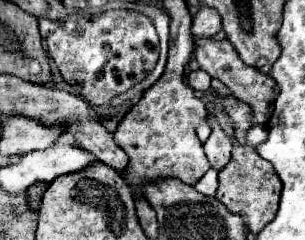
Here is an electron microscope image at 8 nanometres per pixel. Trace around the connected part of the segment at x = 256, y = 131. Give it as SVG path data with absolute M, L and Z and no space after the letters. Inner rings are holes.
M253 125L253 127L247 131L245 139L247 139L247 145L249 145L249 147L259 147L261 143L267 141L267 127L265 127L265 125Z

